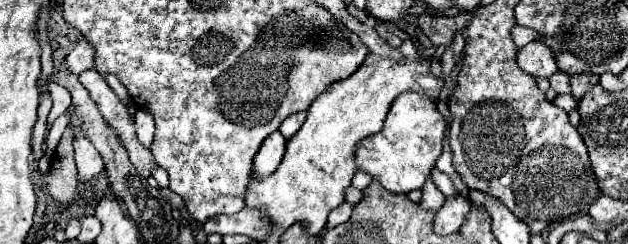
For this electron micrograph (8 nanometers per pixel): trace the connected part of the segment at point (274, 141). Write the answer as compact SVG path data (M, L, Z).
M275 131L271 133L259 147L259 151L255 153L253 157L253 177L257 179L263 179L263 177L269 177L271 173L275 173L275 169L279 167L283 155L285 155L285 137Z

